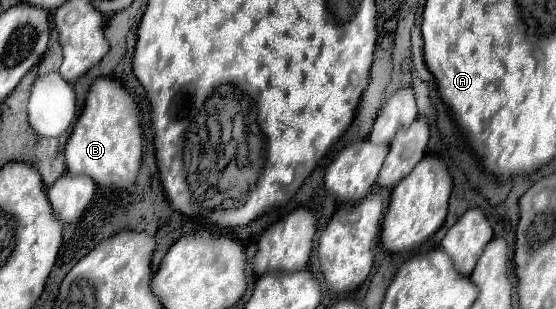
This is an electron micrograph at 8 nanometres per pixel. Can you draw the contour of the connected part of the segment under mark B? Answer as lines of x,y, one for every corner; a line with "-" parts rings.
98,77
94,81
64,155
70,175
88,175
96,185
118,189
136,183
142,163
142,129
134,99
118,81
108,77

